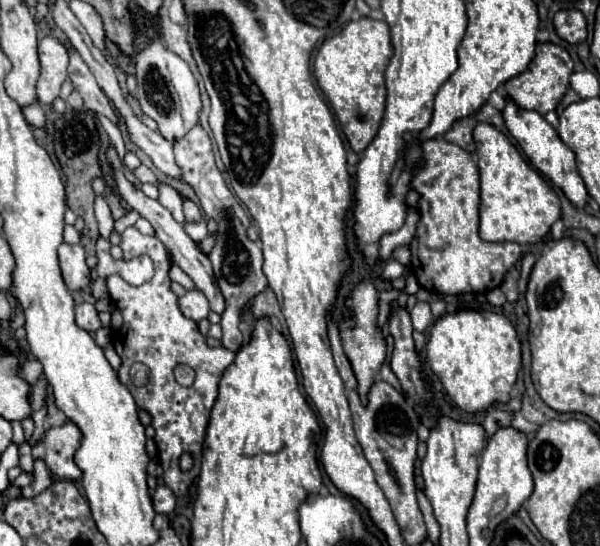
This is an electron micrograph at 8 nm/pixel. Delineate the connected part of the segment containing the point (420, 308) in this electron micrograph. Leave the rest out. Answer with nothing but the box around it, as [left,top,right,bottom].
[410,301,433,332]

